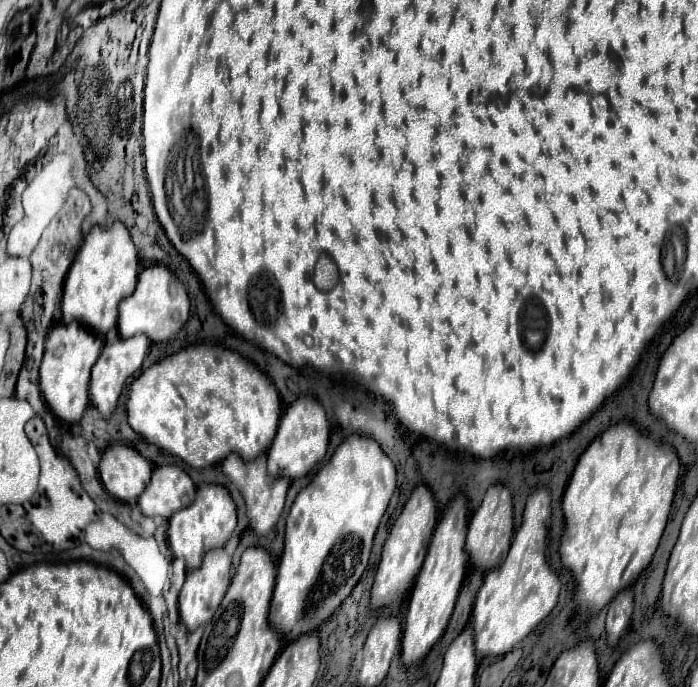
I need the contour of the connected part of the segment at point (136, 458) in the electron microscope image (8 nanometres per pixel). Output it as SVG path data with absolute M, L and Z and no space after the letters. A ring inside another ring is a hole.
M109 446L99 464L99 478L105 490L119 502L135 502L151 480L153 466L131 446Z

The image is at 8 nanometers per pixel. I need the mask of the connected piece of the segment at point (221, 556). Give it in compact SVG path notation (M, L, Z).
M209 550L203 558L203 564L201 568L197 570L191 570L187 572L187 580L183 584L183 590L179 594L179 616L181 616L181 622L187 626L187 632L193 632L197 630L199 626L207 624L213 614L217 612L229 584L231 584L231 556L225 552L225 550Z

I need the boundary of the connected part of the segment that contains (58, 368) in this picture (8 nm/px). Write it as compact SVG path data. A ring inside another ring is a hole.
M77 322L69 326L55 326L47 338L49 340L45 342L45 356L39 370L41 396L63 424L75 424L83 418L89 404L89 374L93 364L97 362L97 356L101 354L103 342L99 336Z

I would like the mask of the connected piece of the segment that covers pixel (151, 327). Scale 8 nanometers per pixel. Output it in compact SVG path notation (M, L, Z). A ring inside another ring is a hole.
M149 266L141 272L133 296L121 300L117 328L121 338L145 334L153 342L167 342L177 338L187 318L189 318L189 296L181 280L163 266Z

